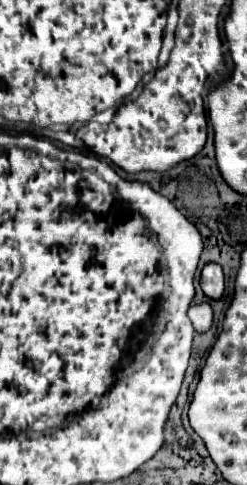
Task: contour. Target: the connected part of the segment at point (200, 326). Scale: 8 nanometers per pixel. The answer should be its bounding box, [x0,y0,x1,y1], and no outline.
[188,303,212,331]

